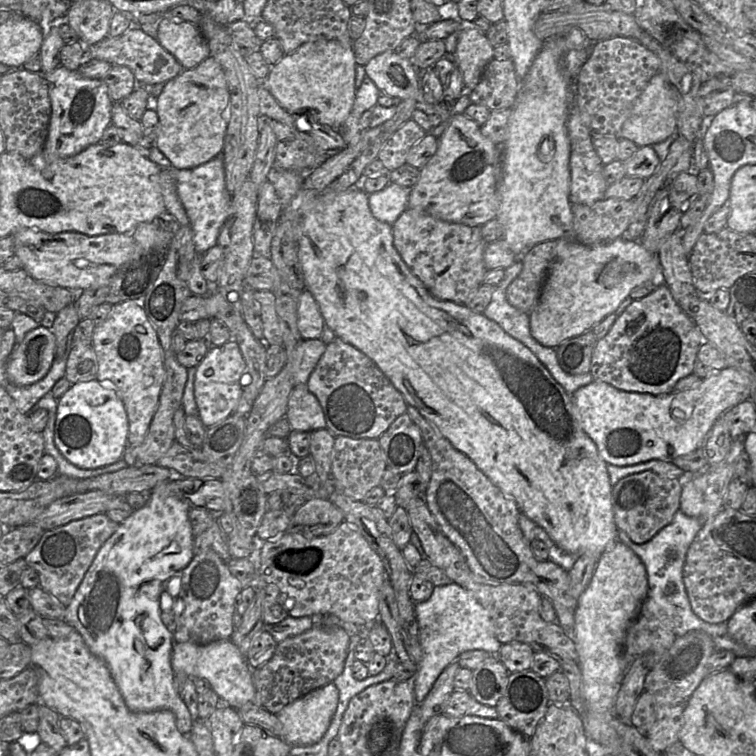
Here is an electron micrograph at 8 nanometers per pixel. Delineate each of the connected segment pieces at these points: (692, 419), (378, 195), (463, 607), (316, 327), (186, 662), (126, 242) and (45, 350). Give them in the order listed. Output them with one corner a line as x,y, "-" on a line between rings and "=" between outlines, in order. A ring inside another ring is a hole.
726,366
684,391
653,395
629,392
594,379
571,394
583,430
595,443
602,459
617,466
652,459
670,461
703,446
715,422
731,407
750,399
747,374
=
389,183
383,190
368,195
372,215
379,221
392,226
408,208
410,187
=
452,582
434,587
428,600
415,603
414,611
422,649
422,660
413,676
417,705
425,699
445,667
457,660
462,652
484,650
498,656
502,644
494,634
488,611
461,585
=
307,289
300,295
297,317
297,326
304,340
321,338
326,324
314,296
=
231,639
204,645
174,641
171,667
175,674
184,673
189,678
198,677
207,680
211,689
219,696
221,704
237,709
248,702
256,702
252,669
248,665
246,657
=
140,223
125,233
99,236
77,232
52,234
31,228
20,229
10,236
13,236
15,255
22,261
23,270
35,280
72,292
83,292
104,286
122,265
152,248
168,248
174,234
155,223
=
41,325
28,332
19,344
16,344
7,364
8,380
16,386
29,386
44,378
50,371
56,358
56,339
50,329

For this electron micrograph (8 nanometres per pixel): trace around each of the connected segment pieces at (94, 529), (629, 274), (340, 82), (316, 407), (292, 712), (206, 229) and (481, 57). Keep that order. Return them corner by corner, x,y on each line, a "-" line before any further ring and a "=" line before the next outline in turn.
98,513
45,531
37,545
24,557
39,575
39,587
67,606
73,599
97,552
117,530
119,523
=
565,238
556,240
555,257
538,303
529,314
531,335
543,346
557,347
564,340
591,330
607,315
614,313
635,287
657,278
661,272
658,255
648,251
640,241
618,238
601,245
587,246
=
317,39
302,44
271,66
264,86
289,113
308,110
321,124
338,132
355,101
356,65
353,46
343,46
337,40
=
306,383
296,385
292,390
286,418
296,431
312,432
327,427
323,409
=
333,682
309,692
286,705
276,716
284,727
284,740
289,745
317,743
329,728
339,700
=
222,156
190,169
176,169
172,166
177,195
186,211
193,231
193,241
198,253
204,254
217,245
218,236
225,221
232,213
232,195
225,183
=
473,23
462,24
454,52
454,65
463,76
464,87
472,90
480,81
487,64
494,58
493,46

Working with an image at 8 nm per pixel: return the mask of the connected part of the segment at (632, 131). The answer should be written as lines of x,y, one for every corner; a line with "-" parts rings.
658,72
636,98
628,118
622,125
619,138
634,142
638,147
663,142
677,131
677,100
665,76

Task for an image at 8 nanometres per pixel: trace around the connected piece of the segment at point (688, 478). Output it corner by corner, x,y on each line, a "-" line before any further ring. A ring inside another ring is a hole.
684,472
678,478
682,484
679,509
690,517
700,518
704,507
704,491
707,477
702,472

